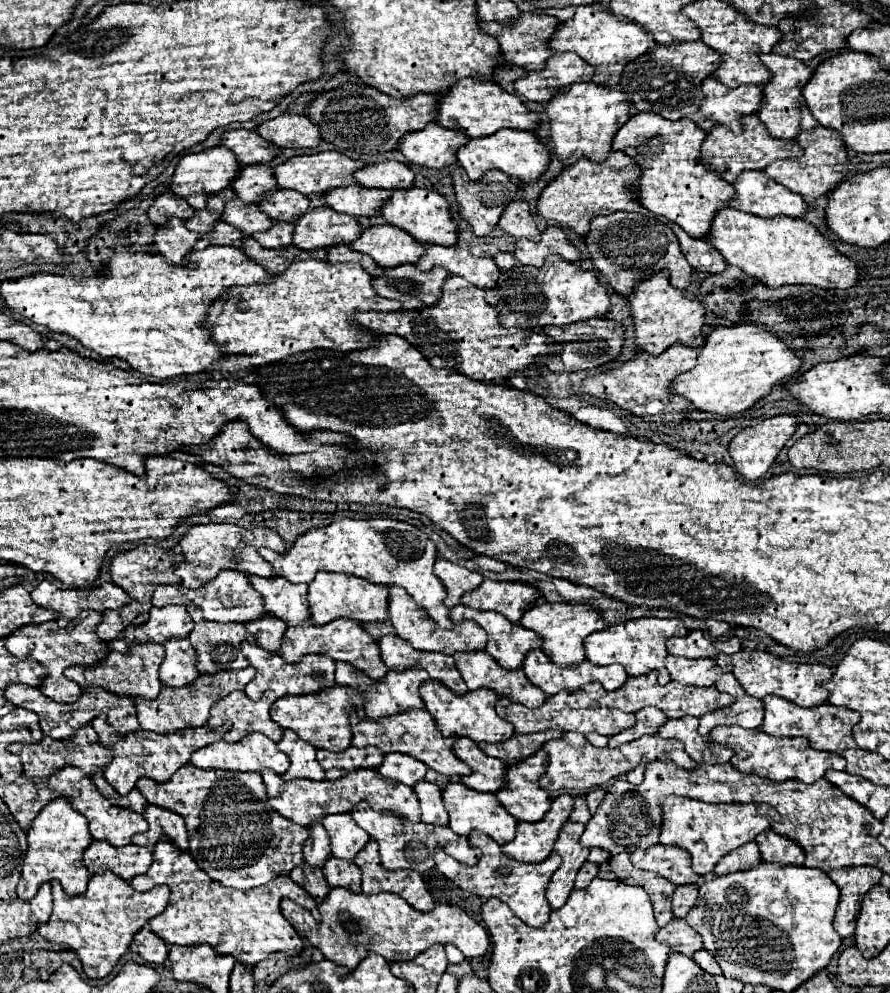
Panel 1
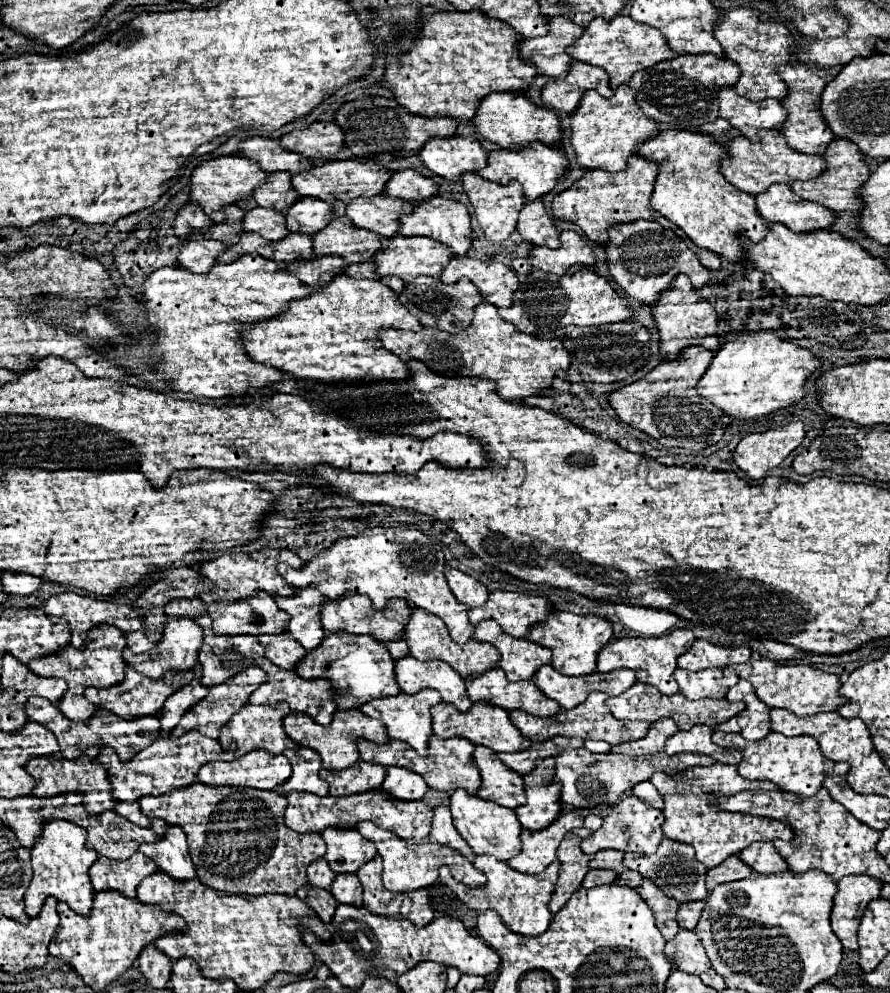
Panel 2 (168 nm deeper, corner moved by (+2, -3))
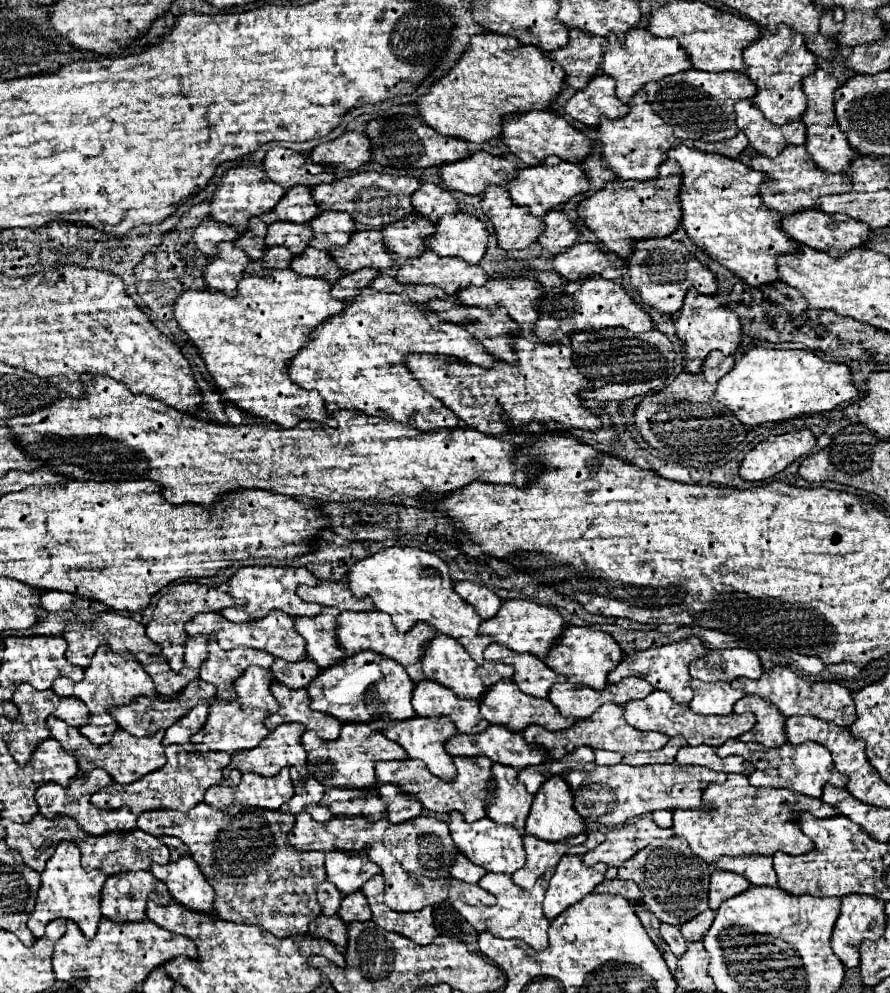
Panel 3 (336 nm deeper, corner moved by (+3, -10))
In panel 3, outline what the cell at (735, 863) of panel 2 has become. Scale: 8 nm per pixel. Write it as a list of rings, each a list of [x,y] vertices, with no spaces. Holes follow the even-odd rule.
[[[716,870],[710,876],[710,892],[708,892],[710,900],[708,900],[708,904],[712,910],[716,910],[726,898],[732,898],[748,888],[750,888],[750,882],[746,878],[742,878],[740,874]]]

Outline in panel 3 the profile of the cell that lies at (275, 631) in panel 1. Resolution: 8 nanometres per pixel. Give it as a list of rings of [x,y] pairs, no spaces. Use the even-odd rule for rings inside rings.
[[[276,658],[272,664],[272,674],[278,682],[286,684],[288,688],[306,688],[308,682],[320,672],[316,662],[310,658],[304,658],[300,662],[288,662],[282,658]]]

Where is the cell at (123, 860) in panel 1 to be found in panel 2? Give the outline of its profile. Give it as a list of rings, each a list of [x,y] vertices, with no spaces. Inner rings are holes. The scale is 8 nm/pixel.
[[[137,851],[125,861],[109,861],[105,857],[99,857],[89,875],[95,891],[119,891],[125,897],[135,897],[137,885],[155,871],[157,865],[153,859]]]

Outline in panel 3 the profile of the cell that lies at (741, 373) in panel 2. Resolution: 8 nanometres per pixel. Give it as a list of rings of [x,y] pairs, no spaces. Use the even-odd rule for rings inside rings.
[[[750,348],[734,368],[718,380],[714,400],[724,404],[742,424],[758,426],[796,418],[806,412],[832,410],[858,396],[846,364],[826,362],[810,350]]]

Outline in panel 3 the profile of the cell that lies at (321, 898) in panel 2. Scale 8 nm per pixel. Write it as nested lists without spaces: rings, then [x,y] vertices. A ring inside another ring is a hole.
[[[316,916],[316,920],[308,926],[308,932],[312,936],[326,938],[336,946],[346,946],[346,924],[338,916]]]

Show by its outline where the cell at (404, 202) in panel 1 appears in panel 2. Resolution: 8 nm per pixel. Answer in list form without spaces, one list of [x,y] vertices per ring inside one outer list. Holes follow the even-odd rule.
[[[435,197],[435,199],[427,199],[419,205],[415,205],[415,211],[409,215],[401,217],[401,229],[399,233],[403,237],[413,237],[413,235],[423,235],[423,237],[431,237],[437,239],[441,243],[445,243],[453,255],[463,257],[467,255],[471,241],[473,241],[473,229],[471,229],[471,217],[469,211],[463,203],[453,201],[453,199],[445,199],[445,197]]]

